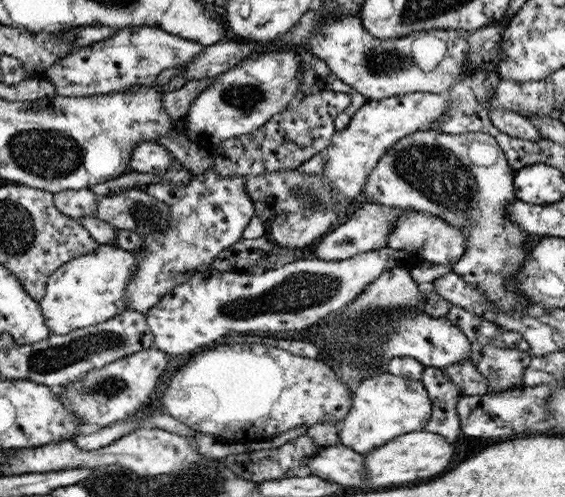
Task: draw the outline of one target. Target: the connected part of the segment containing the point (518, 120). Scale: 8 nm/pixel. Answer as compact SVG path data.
M488 110L491 123L502 133L518 139L530 139L530 141L540 141L544 139L542 133L538 131L536 124L533 124L526 116L505 111Z

